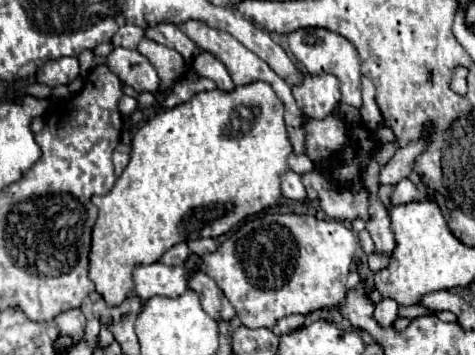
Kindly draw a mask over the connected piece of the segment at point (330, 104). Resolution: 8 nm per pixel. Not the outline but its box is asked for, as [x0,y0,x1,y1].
[292,74,340,120]

